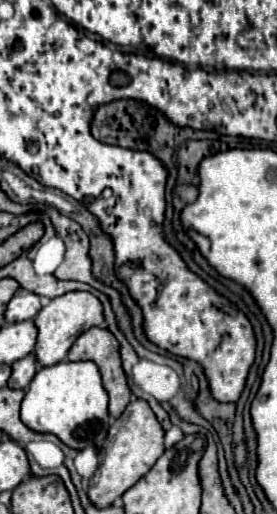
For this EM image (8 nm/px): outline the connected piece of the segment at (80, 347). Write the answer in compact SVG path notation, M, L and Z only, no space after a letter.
M88 329L82 333L68 351L70 361L94 361L102 375L102 385L110 397L110 417L120 417L124 407L130 403L130 387L120 365L118 341L108 329Z

